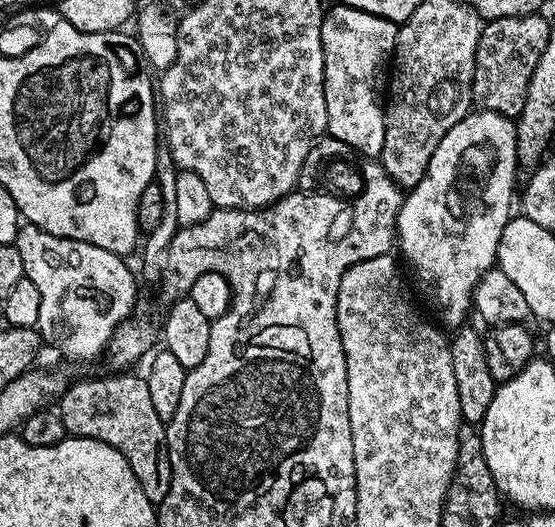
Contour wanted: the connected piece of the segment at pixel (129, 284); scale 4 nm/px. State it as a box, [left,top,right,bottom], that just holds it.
[16,222,139,359]

